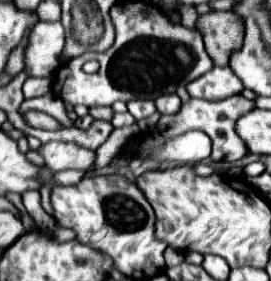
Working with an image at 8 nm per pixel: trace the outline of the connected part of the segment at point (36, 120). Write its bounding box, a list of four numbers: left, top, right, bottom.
[23,111,61,129]

